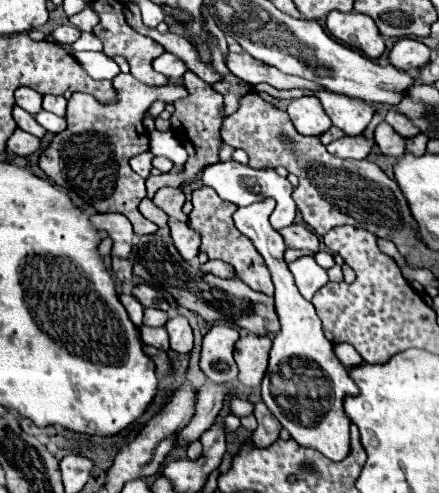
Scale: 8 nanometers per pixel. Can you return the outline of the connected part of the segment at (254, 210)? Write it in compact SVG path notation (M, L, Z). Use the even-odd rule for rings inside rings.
M263 200L257 204L237 208L237 212L233 214L237 230L253 242L253 246L263 256L271 272L271 280L275 284L275 310L281 320L281 330L275 334L273 340L269 368L261 382L261 396L267 408L283 424L283 428L289 430L291 438L297 444L315 448L329 460L341 462L345 456L349 456L351 450L349 448L351 420L345 416L343 400L347 396L357 396L359 388L351 380L347 368L335 356L333 344L325 338L321 330L321 320L315 314L313 304L307 302L295 286L293 274L289 272L283 260L285 242L281 240L281 234L273 230L269 224L271 212L273 200Z

